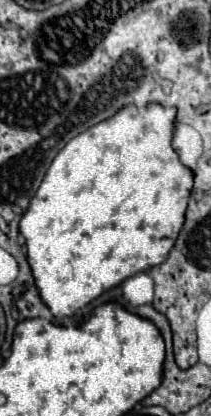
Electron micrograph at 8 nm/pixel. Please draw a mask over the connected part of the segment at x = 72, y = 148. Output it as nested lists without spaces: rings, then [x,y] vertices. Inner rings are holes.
[[[157,103],[147,107],[127,105],[111,119],[73,137],[47,169],[43,183],[19,221],[19,233],[25,237],[27,261],[37,291],[55,317],[77,315],[85,305],[127,277],[163,263],[173,249],[193,189],[191,169],[179,161],[171,147],[175,113],[175,107],[161,107]]]

